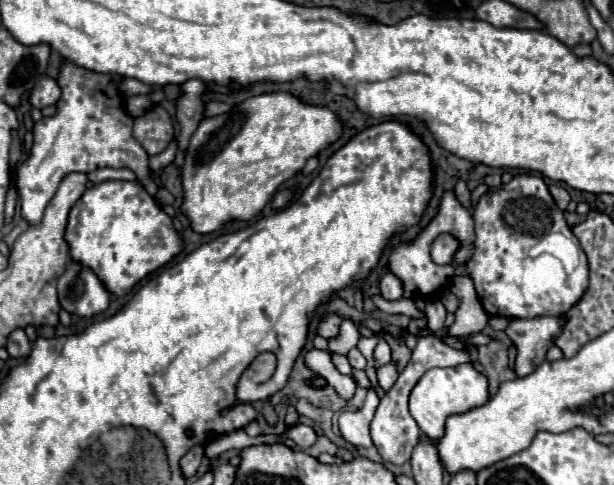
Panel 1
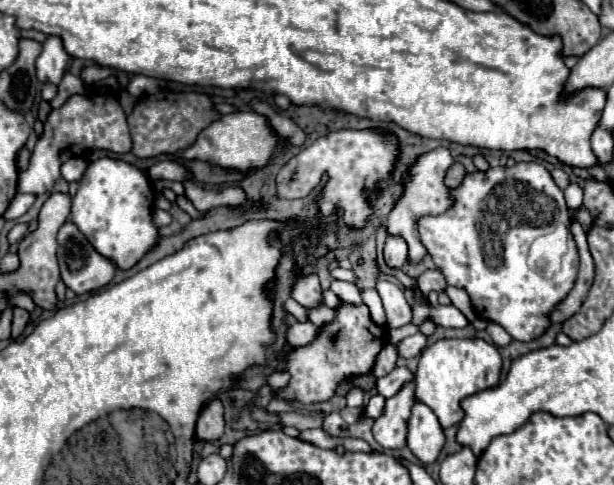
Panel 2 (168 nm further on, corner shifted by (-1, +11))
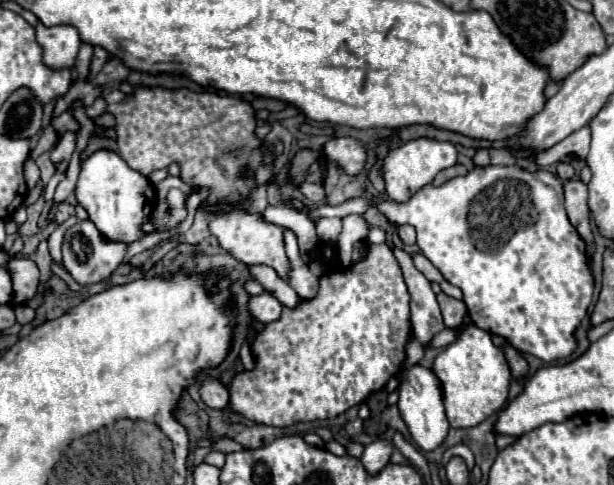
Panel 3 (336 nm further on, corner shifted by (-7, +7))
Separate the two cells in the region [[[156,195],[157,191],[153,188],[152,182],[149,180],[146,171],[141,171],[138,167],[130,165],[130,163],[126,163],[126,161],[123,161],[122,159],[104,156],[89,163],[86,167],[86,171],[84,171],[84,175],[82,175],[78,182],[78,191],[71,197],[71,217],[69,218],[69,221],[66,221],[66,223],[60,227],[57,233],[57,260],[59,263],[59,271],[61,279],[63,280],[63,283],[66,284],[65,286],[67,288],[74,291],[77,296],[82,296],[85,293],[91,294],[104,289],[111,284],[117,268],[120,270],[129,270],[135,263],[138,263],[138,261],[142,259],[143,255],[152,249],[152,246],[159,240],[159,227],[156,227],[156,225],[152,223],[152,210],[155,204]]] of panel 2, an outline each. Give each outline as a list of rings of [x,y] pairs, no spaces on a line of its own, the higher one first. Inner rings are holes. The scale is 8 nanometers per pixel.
[[[104,156],[89,163],[78,182],[78,191],[71,197],[71,217],[86,239],[98,253],[112,259],[120,270],[129,270],[142,259],[159,240],[159,227],[152,223],[152,210],[157,191],[152,186],[146,171],[126,163],[122,159]]]
[[[71,220],[66,221],[58,230],[57,245],[57,260],[61,279],[67,288],[76,293],[75,295],[91,294],[111,284],[117,271],[116,264],[112,259],[98,253],[94,246],[90,244],[90,241],[86,239],[84,233]]]

